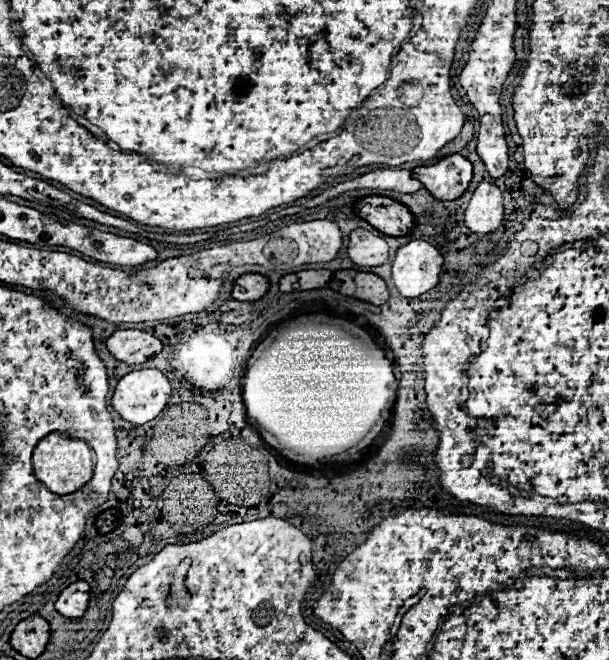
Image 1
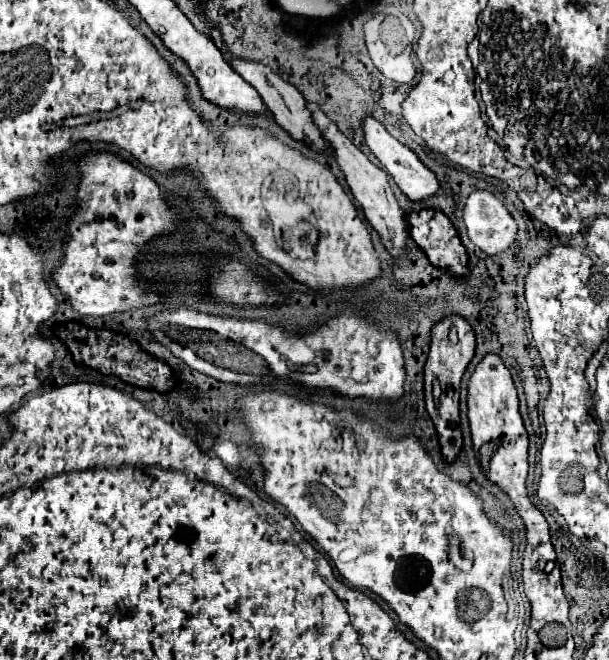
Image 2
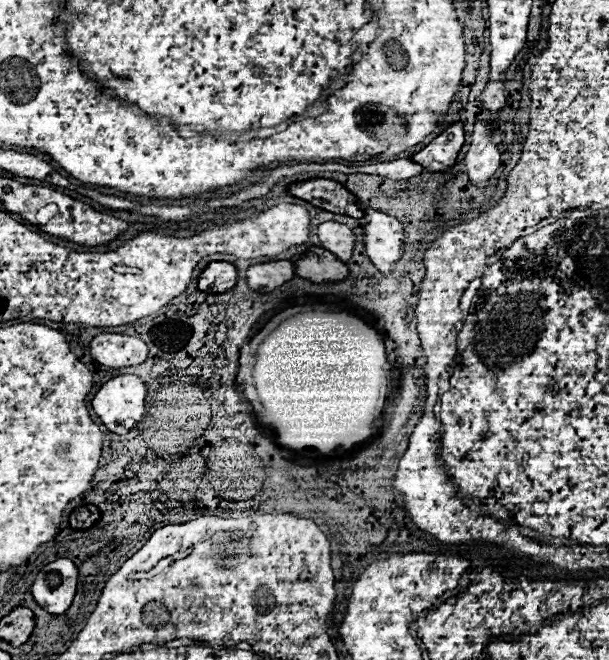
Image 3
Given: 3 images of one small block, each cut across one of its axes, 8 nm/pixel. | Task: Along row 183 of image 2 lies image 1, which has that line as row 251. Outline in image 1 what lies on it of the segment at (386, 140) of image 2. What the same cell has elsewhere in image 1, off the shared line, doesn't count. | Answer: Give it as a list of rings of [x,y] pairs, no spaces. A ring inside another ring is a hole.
[[[410,240],[396,250],[392,280],[404,298],[416,298],[432,290],[442,272],[444,258],[426,240]]]

